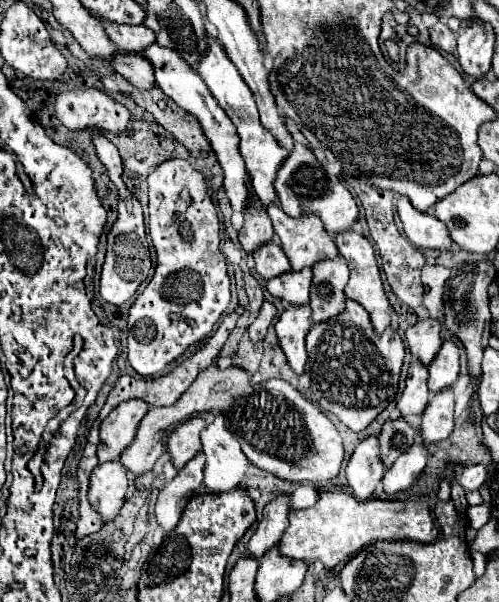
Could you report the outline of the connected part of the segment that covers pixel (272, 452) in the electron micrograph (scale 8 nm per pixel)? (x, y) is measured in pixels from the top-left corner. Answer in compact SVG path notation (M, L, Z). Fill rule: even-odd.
M215 365L199 373L193 385L171 407L149 409L137 429L133 443L121 453L119 461L135 475L149 471L163 453L163 439L171 425L181 423L195 413L207 411L223 413L227 427L231 433L235 433L247 459L255 467L275 477L297 483L321 483L339 475L343 463L343 443L335 425L325 413L321 413L283 379L253 383L251 373L241 367L219 369Z

